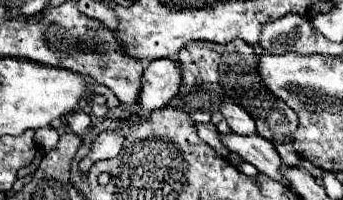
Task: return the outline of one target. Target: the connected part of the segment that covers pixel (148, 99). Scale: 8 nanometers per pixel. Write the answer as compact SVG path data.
M150 60L150 64L146 66L146 70L142 74L142 88L138 94L138 108L140 110L136 114L132 114L126 122L142 122L142 118L150 118L152 110L164 108L170 102L170 98L178 96L180 84L182 84L182 78L180 78L180 70L178 70L176 62L172 62L172 60Z

